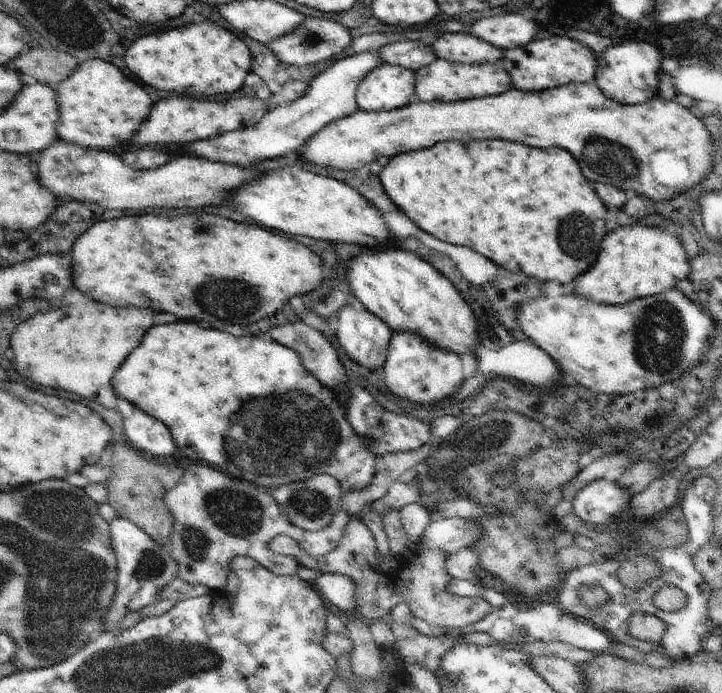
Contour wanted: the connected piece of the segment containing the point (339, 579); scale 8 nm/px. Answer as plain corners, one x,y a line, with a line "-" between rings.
332,573
320,575
312,582
312,588
320,598
338,606
344,612
355,607
355,586
351,578
346,575
333,575

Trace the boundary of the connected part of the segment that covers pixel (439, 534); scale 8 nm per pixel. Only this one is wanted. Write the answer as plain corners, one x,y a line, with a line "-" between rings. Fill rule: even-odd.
448,517
432,520
425,528
423,538
417,548
442,549
447,553
455,553
460,549
472,547
480,539
483,532
476,519

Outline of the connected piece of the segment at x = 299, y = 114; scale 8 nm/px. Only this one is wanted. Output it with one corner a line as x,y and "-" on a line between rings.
366,51
337,60
326,71
321,72
309,89
294,102
270,109
268,114
253,127
227,132
208,140
199,140
188,146
188,154
200,156
212,162
226,162
236,166
252,166
256,162
276,158
286,152
296,152
300,145
328,123
351,115
356,110
355,92
364,77
382,64
378,51

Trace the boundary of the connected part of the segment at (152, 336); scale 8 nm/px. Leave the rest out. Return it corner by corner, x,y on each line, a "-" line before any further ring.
176,322
176,324
152,326
152,330
148,330
144,340
120,365
120,370
112,378
112,386
117,397
126,398
146,414
160,419
170,429
174,442
180,450
179,454
208,463
216,469
230,474
230,476
240,478
240,480
250,480
250,482
265,487
267,490
273,491
278,487
305,481
313,476
326,473
337,478
345,494
350,491
365,491
367,486
372,484
374,478
377,478
374,470
376,456
367,449
367,439
357,435
356,431
351,428
350,423
346,420
346,410
342,406
338,410
338,402
332,398
332,392
328,392
312,374
308,374
304,370
303,361
296,350
277,343
267,335
262,336
262,338
236,338
228,332
218,332
212,328
204,330
194,322

